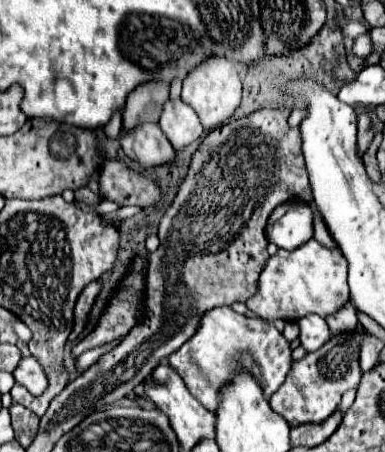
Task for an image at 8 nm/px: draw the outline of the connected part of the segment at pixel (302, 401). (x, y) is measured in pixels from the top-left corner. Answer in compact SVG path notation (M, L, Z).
M361 331L335 335L319 351L307 353L301 361L295 361L291 371L287 373L285 383L279 387L277 393L271 395L271 409L279 413L291 427L325 421L339 407L343 393L359 385L359 341Z

